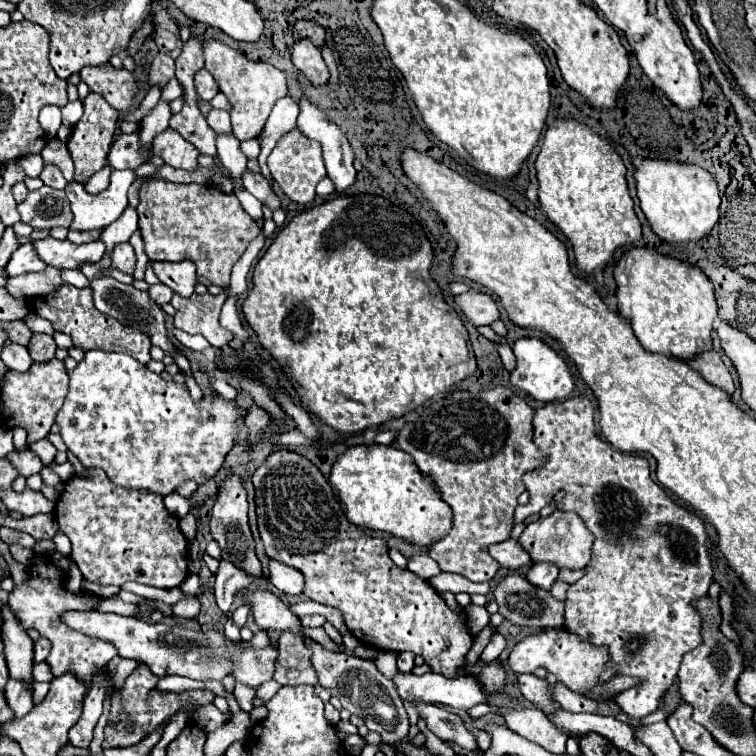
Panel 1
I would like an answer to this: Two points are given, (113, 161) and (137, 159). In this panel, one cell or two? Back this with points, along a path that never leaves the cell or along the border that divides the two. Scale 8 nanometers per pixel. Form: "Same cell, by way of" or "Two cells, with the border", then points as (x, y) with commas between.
Same cell, by way of (130, 154)

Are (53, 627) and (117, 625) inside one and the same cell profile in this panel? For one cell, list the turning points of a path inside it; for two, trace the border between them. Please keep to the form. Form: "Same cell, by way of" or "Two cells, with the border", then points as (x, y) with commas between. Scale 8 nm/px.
Two cells, with the border (118, 653), (111, 643), (84, 635), (68, 627), (68, 624), (62, 621), (61, 616), (66, 611), (71, 610), (98, 610), (126, 617), (138, 616)

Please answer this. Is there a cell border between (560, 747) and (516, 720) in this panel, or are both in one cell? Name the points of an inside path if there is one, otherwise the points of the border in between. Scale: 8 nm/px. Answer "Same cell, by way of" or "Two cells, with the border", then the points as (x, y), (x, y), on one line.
Same cell, by way of (557, 746)

